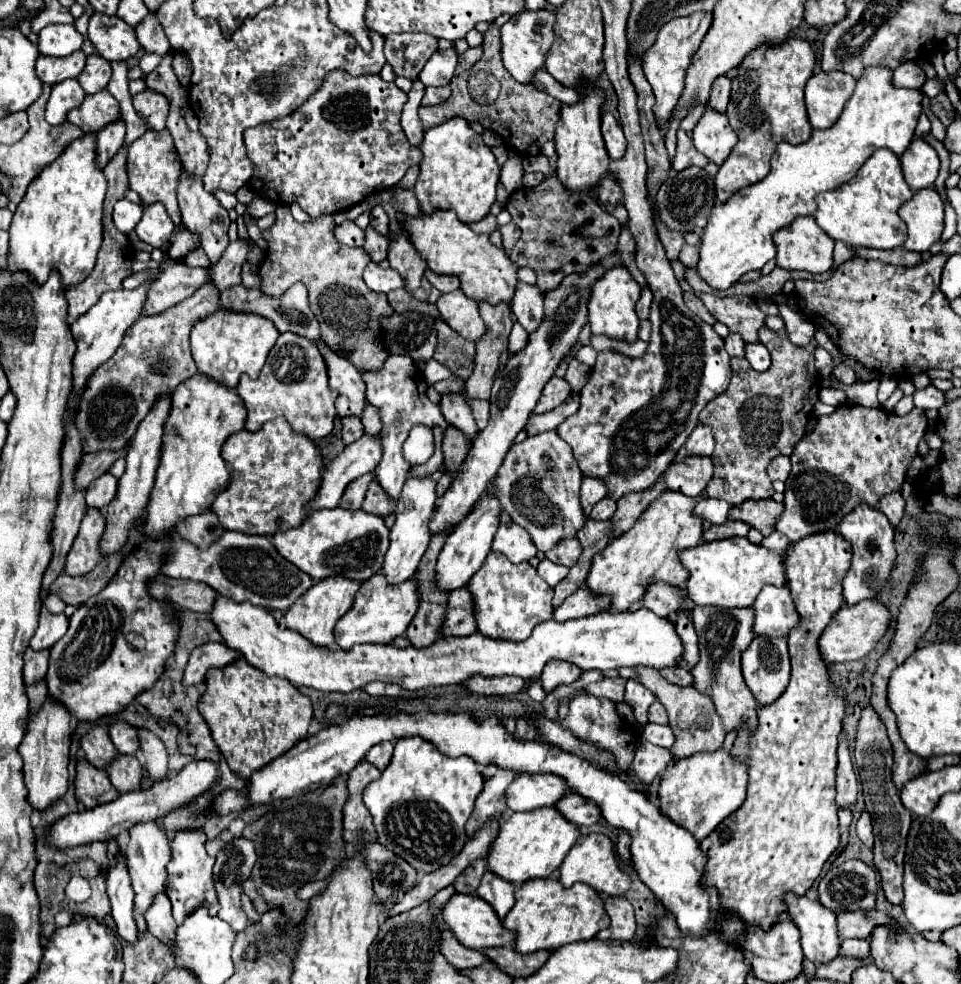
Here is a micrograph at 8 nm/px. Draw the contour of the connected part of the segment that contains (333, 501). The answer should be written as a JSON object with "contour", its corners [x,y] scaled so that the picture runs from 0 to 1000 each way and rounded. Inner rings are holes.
{"contour":[[[379,441],[373,449],[358,455],[358,459],[341,472],[337,478],[337,494],[333,494],[333,502],[320,512],[320,518],[350,516],[360,494],[381,480],[389,480],[391,472],[398,465],[398,445],[395,441],[385,443]]]}

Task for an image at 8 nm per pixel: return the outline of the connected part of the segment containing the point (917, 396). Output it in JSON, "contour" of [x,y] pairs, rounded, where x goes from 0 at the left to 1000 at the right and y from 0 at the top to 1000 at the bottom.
{"contour":[[[970,390],[951,398],[951,411],[959,417],[976,417],[982,411],[982,398],[974,396]]]}

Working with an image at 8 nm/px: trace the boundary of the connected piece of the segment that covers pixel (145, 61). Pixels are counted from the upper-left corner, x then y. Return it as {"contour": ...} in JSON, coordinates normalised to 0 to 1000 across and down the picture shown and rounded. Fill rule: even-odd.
{"contour":[[[150,55],[148,59],[146,59],[146,69],[148,69],[148,73],[150,75],[154,75],[154,73],[158,73],[166,63],[169,63],[169,59],[171,57],[164,57],[164,55]]]}

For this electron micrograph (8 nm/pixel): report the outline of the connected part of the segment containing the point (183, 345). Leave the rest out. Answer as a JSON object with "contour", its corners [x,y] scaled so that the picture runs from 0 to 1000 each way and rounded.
{"contour":[[[214,287],[196,305],[166,319],[148,321],[146,327],[133,335],[119,362],[98,376],[87,394],[79,427],[87,441],[87,459],[123,457],[133,451],[166,402],[179,400],[185,390],[206,378],[198,360],[198,335],[206,325],[227,315],[227,311],[229,295],[221,287]]]}

